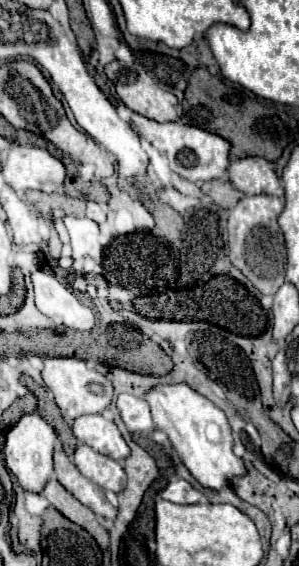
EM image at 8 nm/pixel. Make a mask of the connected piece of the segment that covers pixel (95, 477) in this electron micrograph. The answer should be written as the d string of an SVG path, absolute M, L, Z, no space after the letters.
M77 444L73 460L79 472L93 484L99 484L99 488L115 494L125 488L125 470L121 462L95 452L87 444Z

